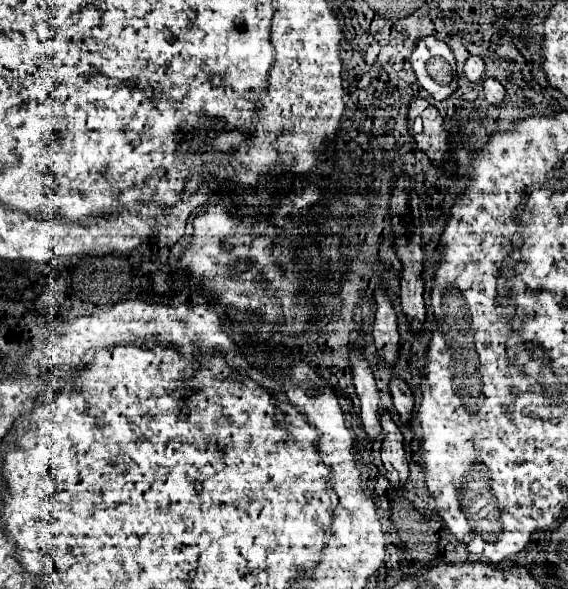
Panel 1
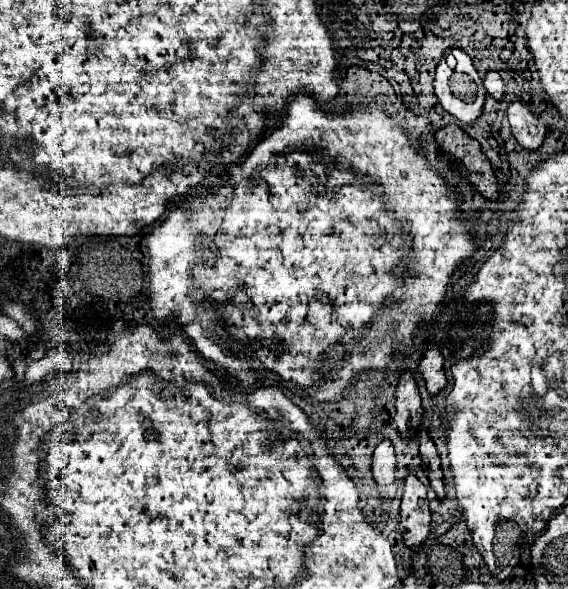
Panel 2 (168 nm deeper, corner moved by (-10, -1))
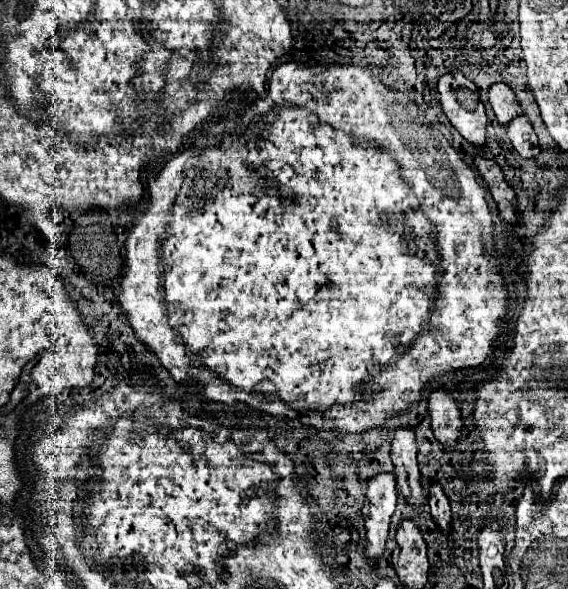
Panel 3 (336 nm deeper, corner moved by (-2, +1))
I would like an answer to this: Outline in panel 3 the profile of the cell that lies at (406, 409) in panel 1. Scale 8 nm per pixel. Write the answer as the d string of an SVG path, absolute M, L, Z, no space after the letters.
M432 481L428 489L428 507L430 507L430 515L436 521L436 525L444 527L446 531L450 527L450 505L448 505L446 493L436 481Z

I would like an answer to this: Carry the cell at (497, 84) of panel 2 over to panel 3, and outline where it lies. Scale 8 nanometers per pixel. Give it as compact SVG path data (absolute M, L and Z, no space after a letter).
M494 83L488 89L488 103L492 105L500 125L508 125L516 115L522 113L522 107L516 103L512 89L504 83Z

